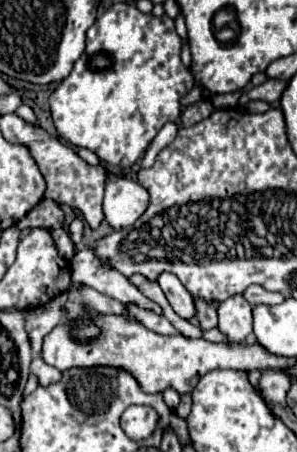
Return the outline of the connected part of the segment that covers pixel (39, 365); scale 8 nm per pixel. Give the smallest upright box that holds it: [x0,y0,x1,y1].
[31,357,61,385]

